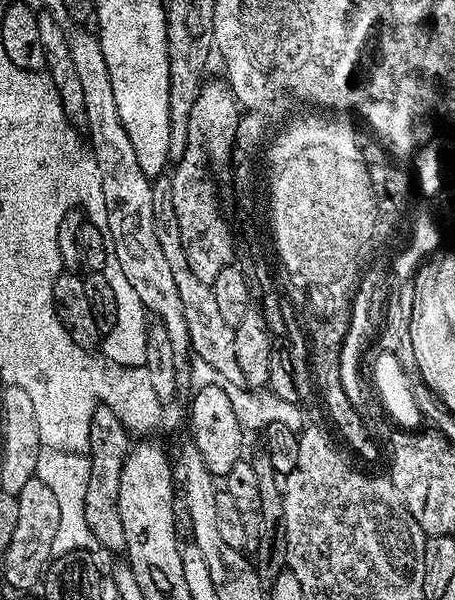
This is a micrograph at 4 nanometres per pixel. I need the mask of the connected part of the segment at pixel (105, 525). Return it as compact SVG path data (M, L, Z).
M98 405L92 415L90 428L91 478L88 484L88 493L84 500L84 516L88 527L98 540L103 550L111 549L112 552L121 554L126 547L124 539L124 523L120 523L118 510L118 496L120 495L120 475L126 462L126 457L132 448L132 434L116 419L116 411L107 405Z

